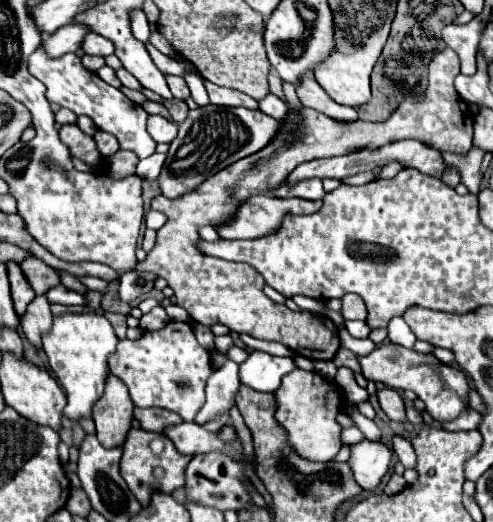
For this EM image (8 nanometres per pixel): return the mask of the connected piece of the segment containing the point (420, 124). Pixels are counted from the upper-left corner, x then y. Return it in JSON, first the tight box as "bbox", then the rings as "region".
{"bbox":[137,47,473,361],"region":[[[447,47],[439,51],[429,63],[429,87],[425,99],[415,103],[401,101],[393,115],[381,123],[339,123],[315,109],[303,109],[301,113],[289,111],[289,117],[285,123],[281,123],[281,131],[277,133],[277,137],[259,153],[253,153],[225,167],[223,171],[205,179],[201,187],[195,187],[193,191],[181,195],[181,199],[165,199],[165,195],[157,195],[152,200],[151,207],[167,213],[169,219],[157,231],[155,247],[147,253],[145,261],[137,263],[137,267],[163,277],[175,291],[175,303],[201,325],[209,327],[213,323],[223,323],[235,333],[247,333],[255,339],[283,343],[297,355],[309,357],[313,361],[333,359],[341,343],[339,331],[329,317],[309,311],[291,311],[285,305],[273,303],[263,293],[265,281],[261,273],[255,271],[251,265],[231,263],[199,253],[199,249],[195,247],[195,241],[199,241],[197,229],[205,223],[215,225],[229,221],[247,197],[267,195],[273,187],[285,181],[299,163],[305,161],[347,155],[351,151],[367,147],[375,149],[399,139],[427,141],[455,155],[469,153],[473,139],[473,113],[453,87],[453,79],[459,75],[459,67],[459,55],[453,49]]]}

